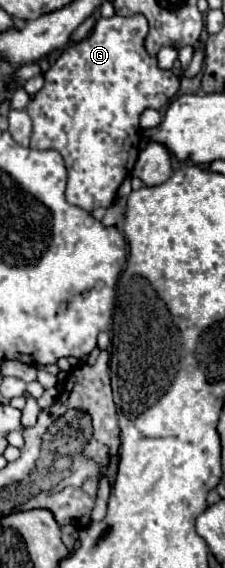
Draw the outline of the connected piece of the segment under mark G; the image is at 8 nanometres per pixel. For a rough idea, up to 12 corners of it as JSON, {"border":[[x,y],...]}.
{"border":[[143,16],[97,18],[27,104],[65,198],[111,206],[179,90]]}

